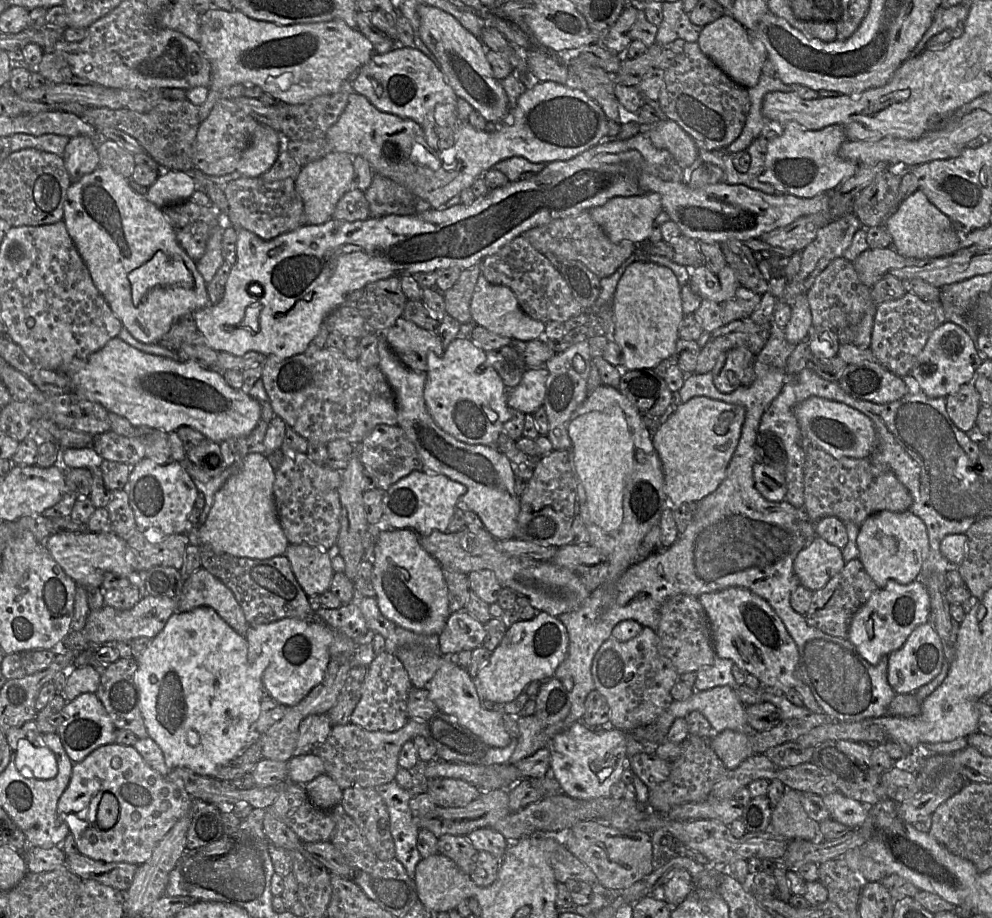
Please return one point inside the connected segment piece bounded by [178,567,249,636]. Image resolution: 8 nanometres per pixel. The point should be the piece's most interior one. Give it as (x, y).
(201, 589)

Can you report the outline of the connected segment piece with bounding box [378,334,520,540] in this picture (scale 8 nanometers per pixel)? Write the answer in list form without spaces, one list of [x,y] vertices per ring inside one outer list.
[[[380,334],[378,342],[379,365],[378,367],[386,377],[391,386],[397,405],[398,426],[403,429],[408,439],[414,444],[423,463],[423,470],[430,473],[442,474],[449,479],[466,486],[466,493],[462,495],[457,507],[463,511],[473,511],[481,519],[483,527],[496,540],[509,540],[514,538],[517,528],[517,517],[520,511],[520,497],[516,495],[515,475],[513,464],[502,454],[496,446],[481,444],[467,444],[459,441],[442,428],[440,428],[431,417],[424,400],[424,387],[426,374],[416,372],[406,367],[392,352],[385,339]]]

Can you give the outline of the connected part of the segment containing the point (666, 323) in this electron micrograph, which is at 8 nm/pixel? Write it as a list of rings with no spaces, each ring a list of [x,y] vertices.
[[[650,261],[630,264],[618,282],[612,311],[611,338],[622,352],[624,369],[621,371],[654,369],[674,354],[684,314],[680,285],[670,268]]]

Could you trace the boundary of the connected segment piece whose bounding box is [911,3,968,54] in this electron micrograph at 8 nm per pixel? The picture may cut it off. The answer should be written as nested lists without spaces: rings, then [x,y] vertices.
[[[961,3],[951,7],[938,6],[931,24],[917,42],[911,54],[919,53],[925,49],[927,42],[944,30],[952,32],[952,39],[960,37],[964,32],[967,15],[968,9]]]

